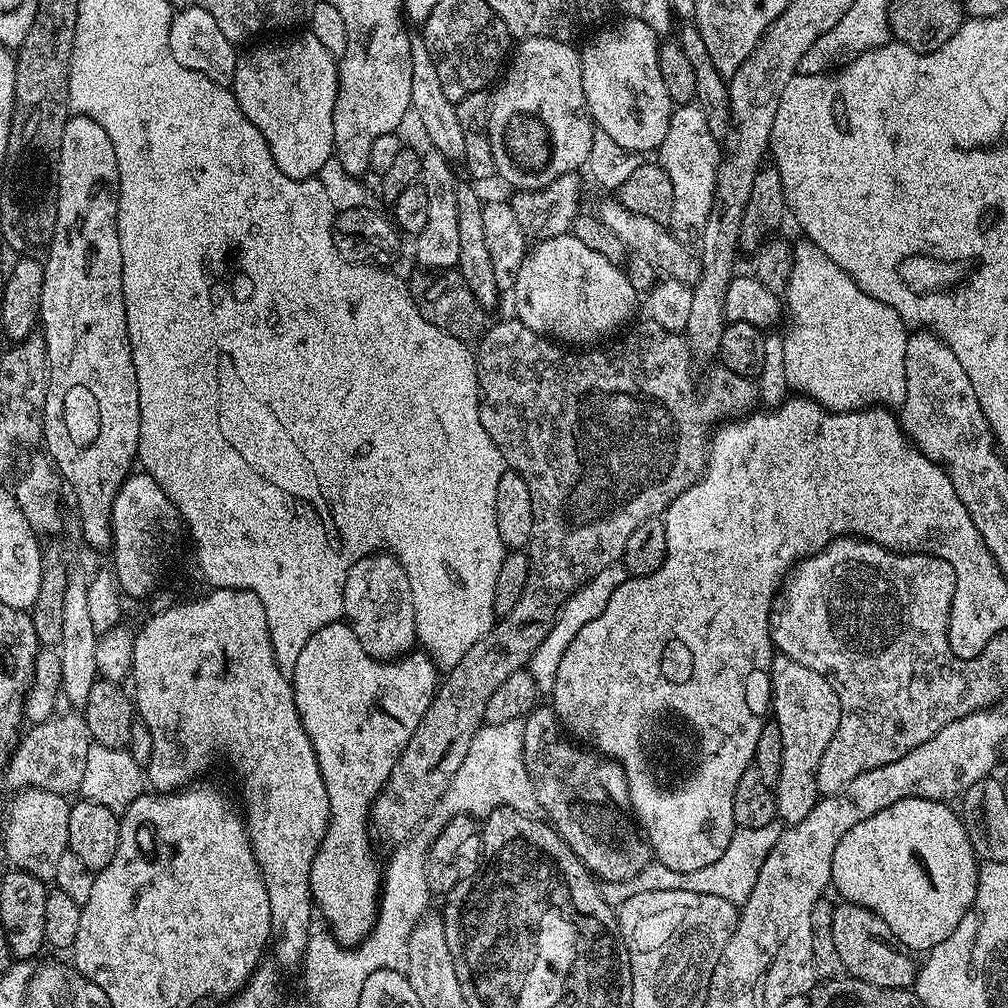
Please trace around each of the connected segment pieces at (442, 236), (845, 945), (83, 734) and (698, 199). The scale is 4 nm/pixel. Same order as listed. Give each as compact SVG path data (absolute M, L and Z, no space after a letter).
M425 151L420 158L419 183L426 190L427 217L426 226L415 233L416 260L424 268L432 270L452 270L459 262L458 248L458 190L460 184L456 180L453 163L441 152Z
M840 902L832 909L830 930L834 930L834 947L838 949L838 958L842 958L844 972L853 980L870 982L870 986L883 988L911 989L916 983L917 961L913 953L896 941L896 936L870 910L857 904Z
M76 710L67 711L57 711L49 720L31 725L21 735L16 751L6 765L8 773L4 776L12 790L41 788L67 797L79 793L82 773L86 771L86 750L90 737L83 715Z
M695 103L673 107L670 130L666 130L666 138L662 138L662 146L658 149L658 163L666 170L666 174L670 174L670 183L674 185L671 227L677 233L695 233L703 228L710 216L716 172L722 159L721 149L716 149L716 144L717 137L708 131L708 117L702 114L702 110Z

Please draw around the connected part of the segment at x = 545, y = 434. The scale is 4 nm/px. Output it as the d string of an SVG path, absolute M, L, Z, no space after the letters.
M515 318L504 320L501 324L494 324L485 331L474 348L478 386L480 387L480 421L486 434L490 434L494 446L498 446L505 465L511 471L516 472L522 478L522 482L526 482L526 490L530 490L530 506L534 506L532 537L526 549L530 574L526 578L526 590L522 590L522 598L518 598L514 610L510 610L508 616L497 619L490 631L478 642L474 642L474 646L470 646L470 650L466 650L466 654L462 657L462 662L458 662L458 666L447 669L445 676L448 677L445 680L443 677L422 722L418 722L418 730L414 730L414 734L410 734L410 742L406 742L390 778L384 784L384 790L376 796L376 800L372 803L371 831L377 837L380 835L388 843L388 846L401 844L436 809L436 804L442 798L446 786L450 786L454 774L458 774L458 766L462 766L462 762L466 762L466 750L470 750L470 742L474 738L474 734L478 734L478 730L485 725L486 702L490 702L494 690L498 690L498 686L502 686L502 682L506 682L506 678L510 678L510 674L521 671L534 654L534 650L538 650L538 646L542 646L542 638L546 638L546 634L550 634L550 626L554 626L560 607L582 585L590 582L590 578L594 578L594 574L598 574L598 570L606 570L606 566L617 563L623 557L626 541L630 539L630 534L634 534L634 530L638 530L638 526L642 526L642 522L657 519L668 509L670 502L674 502L674 498L678 498L678 494L690 490L690 486L694 486L696 481L703 476L704 466L708 462L712 420L720 422L725 418L739 418L753 411L760 399L755 379L734 374L734 370L723 366L715 366L716 368L709 370L708 389L705 390L704 397L700 397L696 393L696 384L692 381L694 353L689 348L688 341L681 333L671 332L651 322L633 323L623 335L616 338L621 338L621 340L613 339L607 346L600 346L595 350L580 351L569 350L567 347L553 342L547 336L538 335L537 332L530 330L522 321Z

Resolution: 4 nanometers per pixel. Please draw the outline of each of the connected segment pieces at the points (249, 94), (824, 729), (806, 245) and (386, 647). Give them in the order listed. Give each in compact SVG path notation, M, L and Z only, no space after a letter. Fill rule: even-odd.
M310 34L304 36L296 36L293 40L288 40L285 44L264 44L261 48L252 48L248 53L241 55L236 62L234 70L234 82L230 89L233 96L236 97L238 106L242 110L242 114L246 114L246 118L250 118L250 122L254 122L254 126L258 126L258 130L262 134L262 138L266 138L266 142L270 146L270 154L274 158L274 162L278 166L278 170L282 170L282 174L286 174L295 180L310 180L321 175L320 171L327 166L328 160L334 156L334 102L336 101L336 69L338 67L337 57L330 54L330 50L326 50L326 46L322 46L322 42L318 42L318 38L314 38Z
M773 655L771 674L771 711L778 730L782 730L782 774L774 789L776 814L785 825L797 824L816 805L818 762L822 762L834 730L838 730L840 699L827 676L810 670L810 666L802 666L802 662L794 662L789 656Z
M800 238L800 241L795 241L792 244L792 253L794 254L794 266L790 266L790 282L786 293L788 333L784 332L782 336L785 344L783 361L789 389L793 393L808 397L816 404L821 404L823 408L829 408L831 412L858 412L877 406L883 406L889 410L899 409L906 398L906 342L910 331L909 325L904 323L898 310L886 306L886 302L878 302L878 298L870 298L870 294L866 294L866 290L862 290L862 286L858 286L858 282L854 282L854 278L850 278L850 274L846 274L846 270L838 266L838 262L834 262L834 258L830 258L830 254L826 254L826 250L822 250L812 240Z
M377 550L350 566L350 574L346 574L344 587L343 619L350 630L354 630L358 642L362 642L362 650L366 650L366 654L370 654L375 660L395 660L413 651L418 640L414 598L410 590L410 578L406 578L406 570L401 566L398 557L390 552Z

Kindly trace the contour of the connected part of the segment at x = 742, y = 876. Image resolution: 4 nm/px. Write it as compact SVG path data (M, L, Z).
M773 822L757 828L737 828L730 838L730 846L722 850L722 858L710 862L710 866L702 866L702 870L679 872L670 870L670 866L659 862L650 862L633 880L624 880L620 884L603 885L602 891L609 904L619 906L628 896L635 892L650 890L690 890L694 894L714 894L714 898L726 898L726 902L742 906L746 898L750 898L750 890L754 890L754 882L758 882L758 870L762 870L762 862L766 854L778 842L782 831L779 823Z

